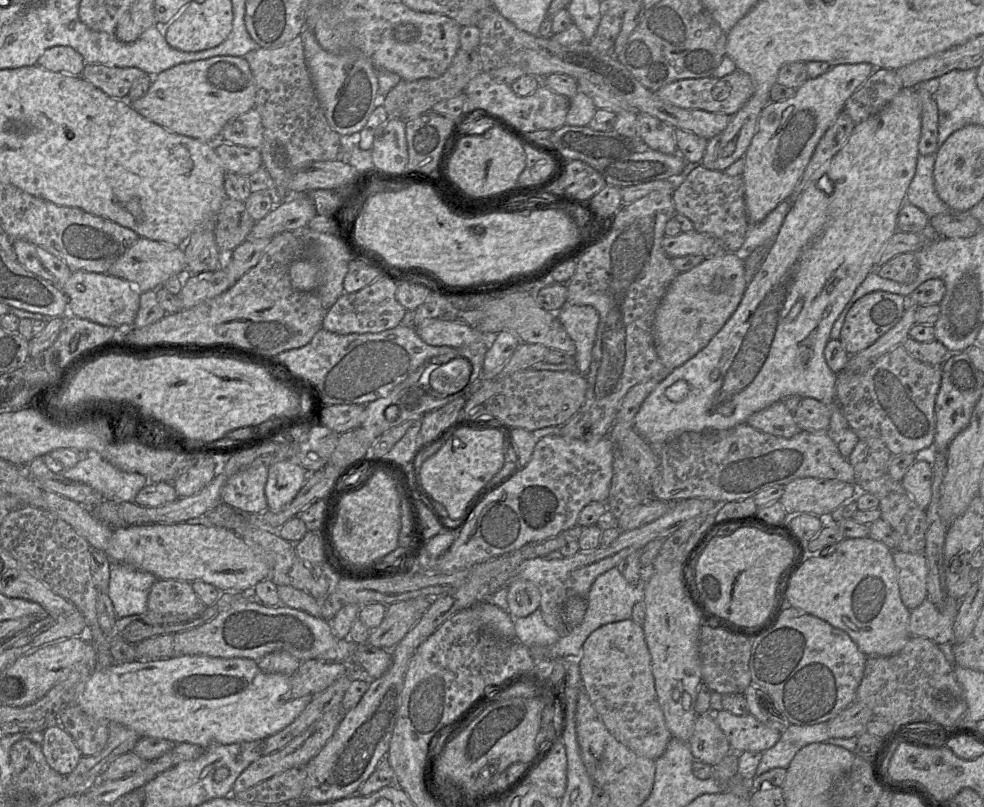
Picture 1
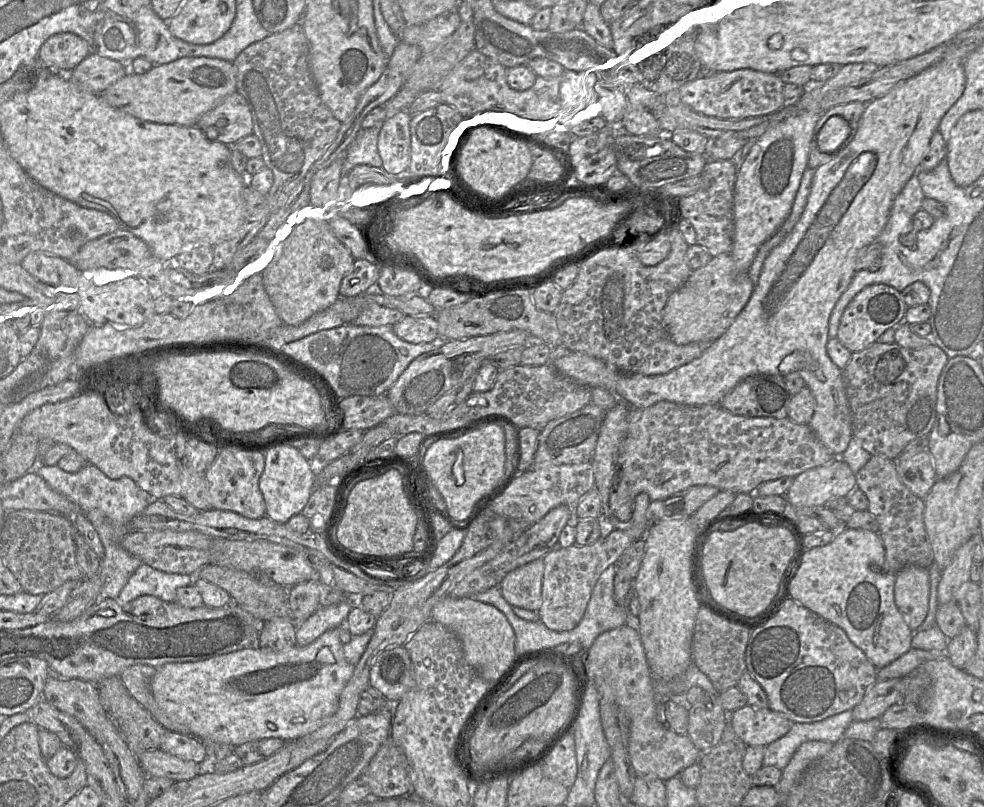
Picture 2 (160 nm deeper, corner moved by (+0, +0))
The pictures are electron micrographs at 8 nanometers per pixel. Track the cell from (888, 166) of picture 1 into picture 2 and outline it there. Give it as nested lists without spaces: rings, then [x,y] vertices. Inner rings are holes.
[[[943,59],[940,62],[928,67],[921,71],[917,75],[899,82],[894,88],[888,91],[885,95],[878,97],[866,104],[865,110],[858,123],[857,130],[851,139],[845,146],[843,146],[836,155],[828,162],[820,165],[814,173],[811,190],[808,196],[807,204],[805,209],[791,231],[785,239],[775,248],[771,250],[766,259],[764,260],[761,273],[757,284],[754,286],[753,292],[744,306],[742,311],[737,315],[733,323],[729,328],[717,338],[698,358],[684,364],[666,374],[646,376],[642,374],[629,374],[619,371],[613,366],[610,366],[605,361],[590,356],[582,352],[568,352],[551,361],[550,363],[554,368],[562,375],[590,388],[600,387],[612,392],[620,401],[625,402],[630,408],[647,408],[660,401],[668,401],[676,404],[687,405],[687,406],[699,406],[699,405],[719,405],[723,397],[731,391],[740,381],[748,376],[756,374],[766,375],[780,375],[786,376],[787,374],[796,372],[805,381],[807,386],[812,392],[815,398],[815,410],[814,414],[809,422],[809,427],[813,430],[818,440],[834,455],[840,457],[847,449],[850,440],[852,439],[852,417],[850,406],[845,391],[845,383],[843,379],[843,373],[839,369],[827,354],[826,344],[829,339],[828,337],[828,324],[831,312],[845,290],[850,285],[855,270],[855,260],[859,250],[866,247],[874,242],[883,231],[887,224],[890,210],[896,196],[901,192],[906,182],[919,171],[919,165],[923,154],[927,150],[931,137],[935,131],[938,130],[939,123],[949,108],[959,99],[965,89],[965,74],[962,66],[963,62],[961,59]]]

